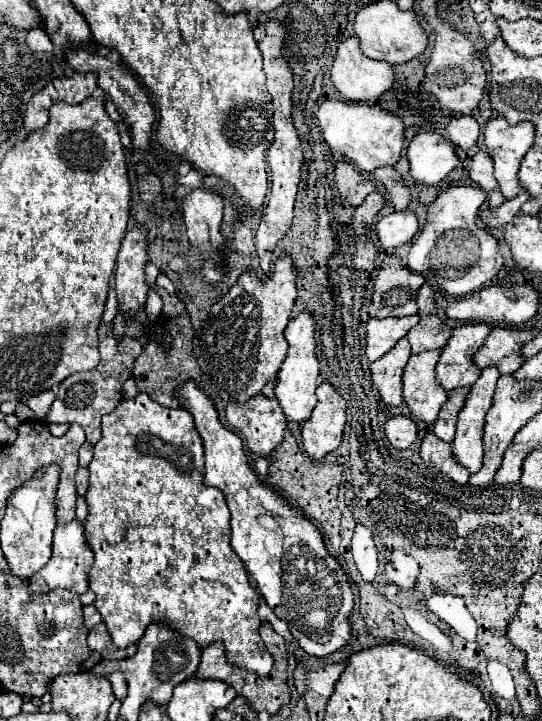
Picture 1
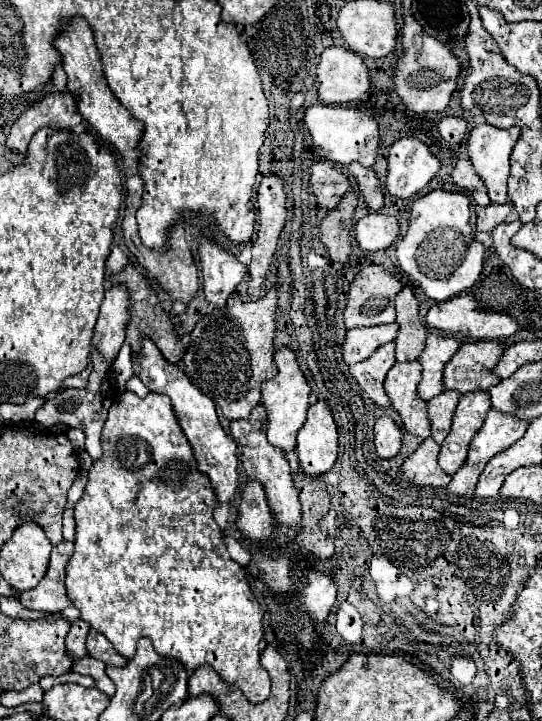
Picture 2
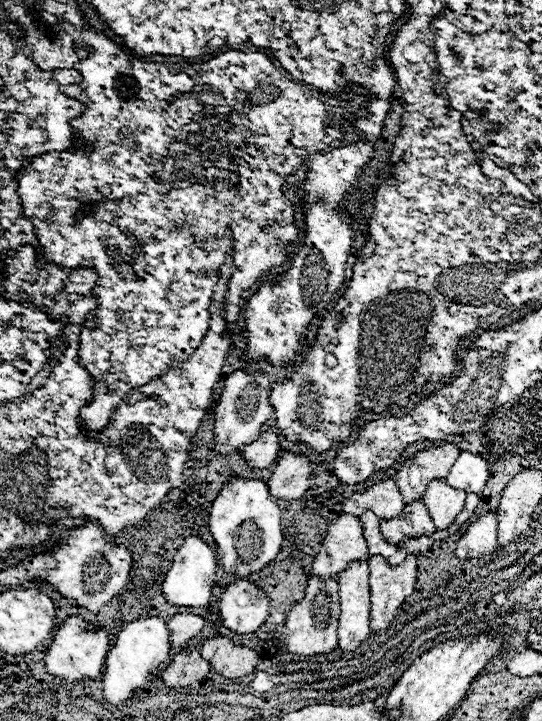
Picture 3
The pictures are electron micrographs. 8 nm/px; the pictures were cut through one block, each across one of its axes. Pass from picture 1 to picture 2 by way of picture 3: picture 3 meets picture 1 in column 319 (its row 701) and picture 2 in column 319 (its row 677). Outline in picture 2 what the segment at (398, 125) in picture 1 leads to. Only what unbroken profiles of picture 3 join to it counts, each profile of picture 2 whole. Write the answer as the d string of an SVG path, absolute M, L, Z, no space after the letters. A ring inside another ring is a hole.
M314 104L314 106L306 108L302 124L310 132L312 144L322 158L326 156L326 158L330 158L330 162L336 162L336 164L348 164L348 162L360 162L362 166L374 164L374 158L378 154L380 134L378 134L376 120L366 116L364 112L360 112L356 108L338 106L338 104L332 104L332 106ZM324 152L328 152L328 154L324 154Z

